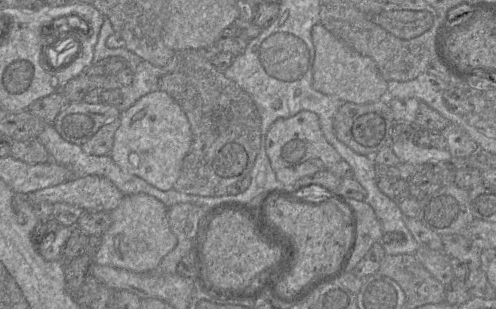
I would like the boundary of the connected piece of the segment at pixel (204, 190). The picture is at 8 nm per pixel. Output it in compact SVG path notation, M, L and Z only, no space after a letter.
M195 49L175 52L172 59L163 67L159 90L166 92L183 109L192 133L190 150L182 162L180 175L173 189L181 193L206 197L227 195L230 186L250 173L260 150L261 117L252 98Z

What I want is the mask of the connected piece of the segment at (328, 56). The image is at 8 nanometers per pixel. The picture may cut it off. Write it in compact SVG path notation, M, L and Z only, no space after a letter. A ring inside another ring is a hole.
M321 23L313 26L311 37L315 48L312 82L314 89L344 102L356 104L386 99L388 81L380 74L373 59L353 50Z

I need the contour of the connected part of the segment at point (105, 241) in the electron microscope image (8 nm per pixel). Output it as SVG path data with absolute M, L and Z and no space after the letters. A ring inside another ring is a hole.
M143 193L124 195L119 205L110 211L110 216L111 225L101 234L101 245L93 256L96 264L148 272L156 269L177 244L168 224L167 207L155 197Z

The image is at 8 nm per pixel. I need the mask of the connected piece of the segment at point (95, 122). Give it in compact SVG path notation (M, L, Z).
M69 103L56 117L53 126L60 136L81 146L103 125L119 119L118 107L108 104Z

